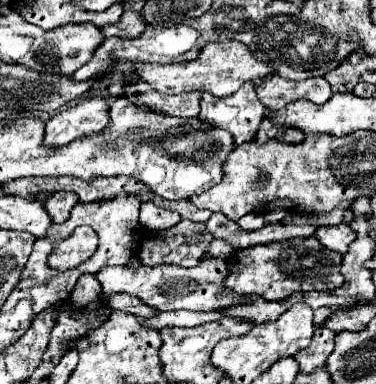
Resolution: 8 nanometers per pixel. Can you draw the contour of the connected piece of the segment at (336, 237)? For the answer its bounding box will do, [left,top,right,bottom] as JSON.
[316,225,356,253]

